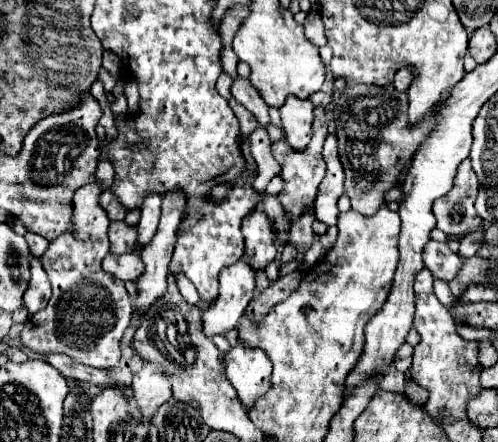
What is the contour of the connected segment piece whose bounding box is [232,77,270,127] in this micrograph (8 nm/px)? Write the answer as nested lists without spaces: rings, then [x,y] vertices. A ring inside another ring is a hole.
[[[238,77],[232,85],[232,97],[244,105],[258,121],[260,127],[268,127],[270,117],[268,117],[268,107],[264,105],[264,101],[260,101],[260,95],[256,93],[256,89],[252,89],[252,83],[248,79]]]

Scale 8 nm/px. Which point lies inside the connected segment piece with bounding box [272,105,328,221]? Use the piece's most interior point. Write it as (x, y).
(302, 171)

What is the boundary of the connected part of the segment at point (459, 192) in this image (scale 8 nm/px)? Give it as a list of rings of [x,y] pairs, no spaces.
[[[464,161],[456,173],[454,187],[434,203],[434,215],[438,219],[438,229],[448,237],[462,237],[482,227],[482,221],[474,209],[478,195],[478,179],[470,169],[470,161]]]

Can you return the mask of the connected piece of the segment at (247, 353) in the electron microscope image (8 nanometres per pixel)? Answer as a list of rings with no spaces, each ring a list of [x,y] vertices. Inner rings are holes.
[[[232,347],[224,355],[224,371],[228,381],[238,391],[238,397],[246,407],[252,407],[256,397],[262,397],[268,391],[272,363],[260,349]]]

